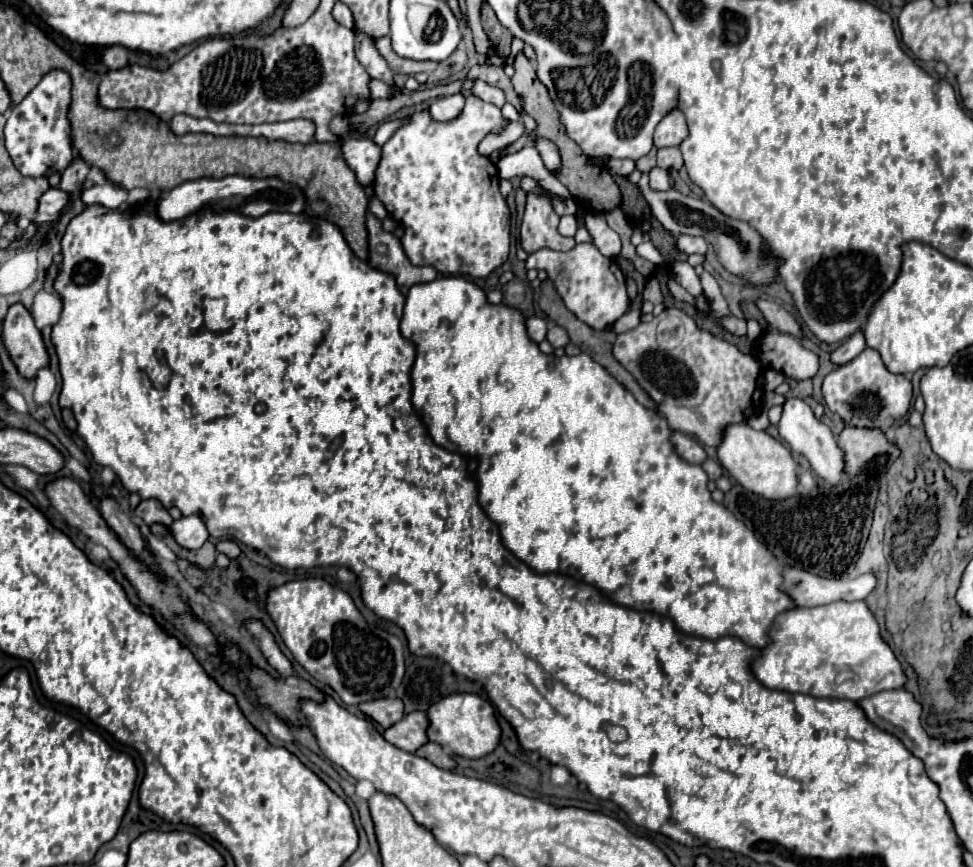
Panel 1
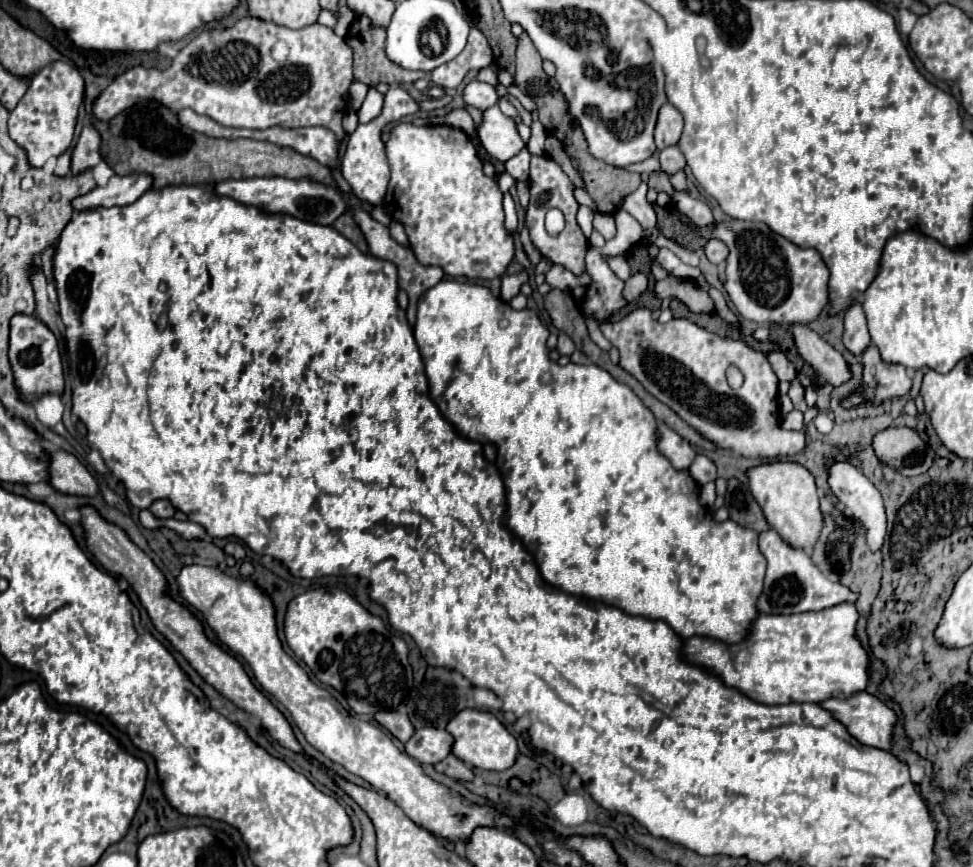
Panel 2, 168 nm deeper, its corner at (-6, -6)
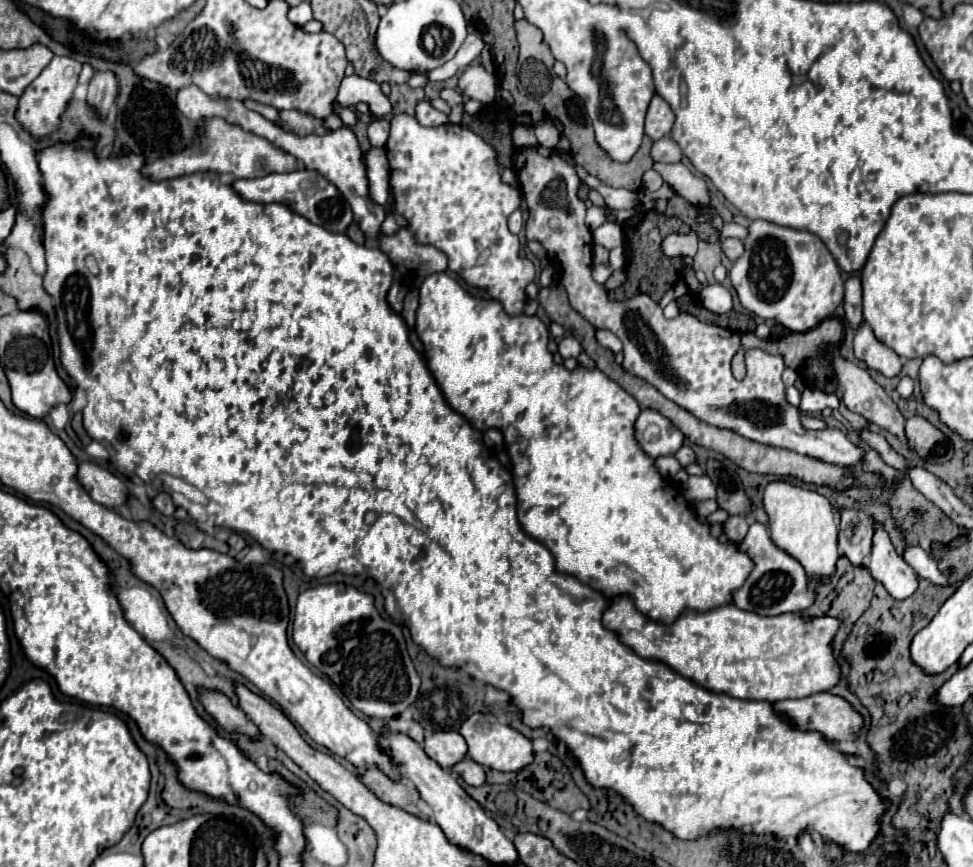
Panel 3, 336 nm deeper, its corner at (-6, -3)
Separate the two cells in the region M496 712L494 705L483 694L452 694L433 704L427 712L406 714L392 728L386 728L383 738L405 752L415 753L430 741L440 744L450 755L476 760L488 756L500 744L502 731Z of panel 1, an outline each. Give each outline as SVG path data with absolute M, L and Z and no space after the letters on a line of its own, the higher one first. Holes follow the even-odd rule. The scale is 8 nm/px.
M452 694L433 704L426 712L429 717L428 738L430 742L440 744L450 755L462 756L470 760L476 760L488 756L500 744L501 728L496 720L496 709L487 697L478 694Z
M411 712L392 728L386 728L383 738L405 752L415 753L421 746L430 741L428 727L429 717L427 717L426 712Z

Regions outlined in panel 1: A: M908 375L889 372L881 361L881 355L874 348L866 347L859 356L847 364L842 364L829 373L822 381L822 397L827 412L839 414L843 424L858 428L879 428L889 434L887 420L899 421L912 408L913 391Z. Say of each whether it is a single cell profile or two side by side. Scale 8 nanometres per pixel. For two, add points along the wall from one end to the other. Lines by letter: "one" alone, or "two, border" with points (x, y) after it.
A: one

